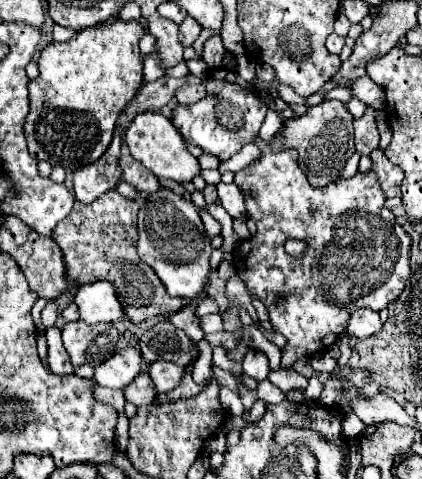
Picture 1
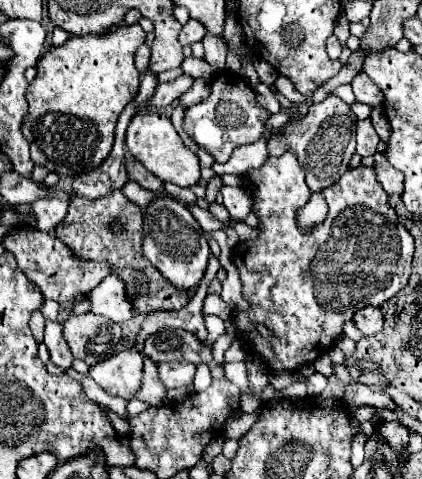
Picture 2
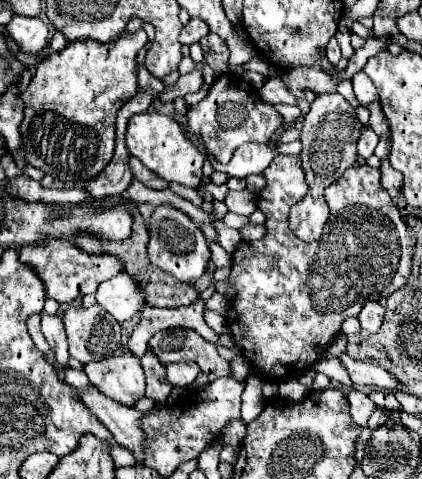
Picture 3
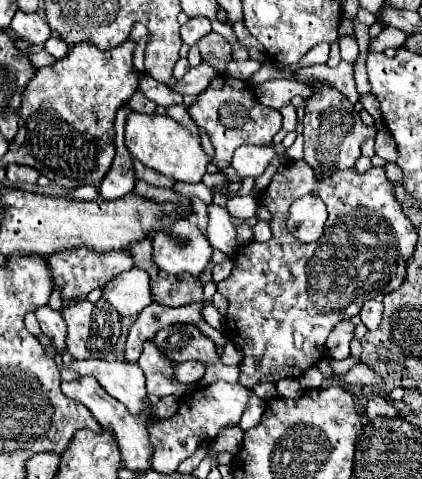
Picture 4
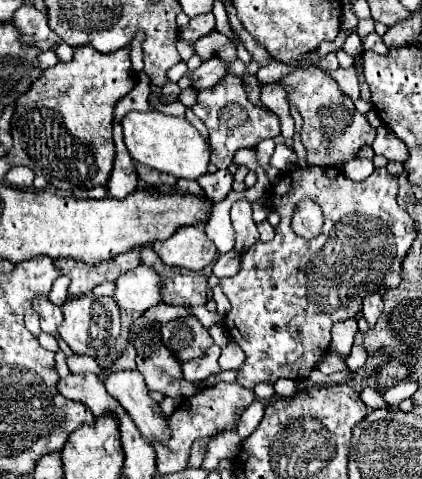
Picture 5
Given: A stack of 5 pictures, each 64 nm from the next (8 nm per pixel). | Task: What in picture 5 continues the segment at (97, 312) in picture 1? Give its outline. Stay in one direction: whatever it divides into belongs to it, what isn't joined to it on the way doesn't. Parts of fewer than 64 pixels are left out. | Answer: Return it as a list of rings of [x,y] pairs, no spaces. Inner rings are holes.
[[[146,266],[128,270],[116,280],[112,298],[118,304],[118,308],[134,314],[142,314],[150,306],[156,306],[162,302],[160,276]]]

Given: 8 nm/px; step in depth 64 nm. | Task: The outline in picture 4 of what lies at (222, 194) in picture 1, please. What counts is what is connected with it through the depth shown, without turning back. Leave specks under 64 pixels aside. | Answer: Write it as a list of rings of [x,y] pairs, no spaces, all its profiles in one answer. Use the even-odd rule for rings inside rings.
[[[234,194],[228,198],[228,204],[226,204],[228,212],[236,218],[252,218],[256,214],[256,208],[258,208],[258,200],[248,194],[248,196],[240,196],[240,194]]]

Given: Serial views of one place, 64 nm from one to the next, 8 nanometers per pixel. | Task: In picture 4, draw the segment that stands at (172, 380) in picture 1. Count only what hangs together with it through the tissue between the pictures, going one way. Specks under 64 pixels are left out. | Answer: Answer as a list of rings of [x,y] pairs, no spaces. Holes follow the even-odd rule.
[[[182,362],[174,364],[174,378],[182,384],[194,384],[200,382],[204,376],[204,364],[200,362]]]

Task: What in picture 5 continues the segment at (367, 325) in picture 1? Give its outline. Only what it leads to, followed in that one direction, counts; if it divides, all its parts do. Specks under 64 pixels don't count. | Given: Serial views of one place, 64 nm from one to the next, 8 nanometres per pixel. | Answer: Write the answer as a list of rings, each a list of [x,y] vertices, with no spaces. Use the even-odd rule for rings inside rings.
[[[376,292],[372,296],[366,296],[364,306],[362,306],[362,316],[366,318],[366,322],[370,326],[374,326],[378,322],[380,314],[382,314],[382,298],[380,298],[380,294]]]

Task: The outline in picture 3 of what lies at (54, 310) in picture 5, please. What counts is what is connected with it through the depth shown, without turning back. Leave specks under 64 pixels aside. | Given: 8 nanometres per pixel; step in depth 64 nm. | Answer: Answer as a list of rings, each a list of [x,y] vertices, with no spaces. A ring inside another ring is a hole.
[[[42,312],[42,334],[48,342],[48,346],[54,352],[54,360],[56,364],[60,364],[62,368],[68,368],[68,360],[70,360],[70,352],[68,352],[68,344],[66,344],[66,332],[64,332],[64,324],[58,316],[48,316]]]

